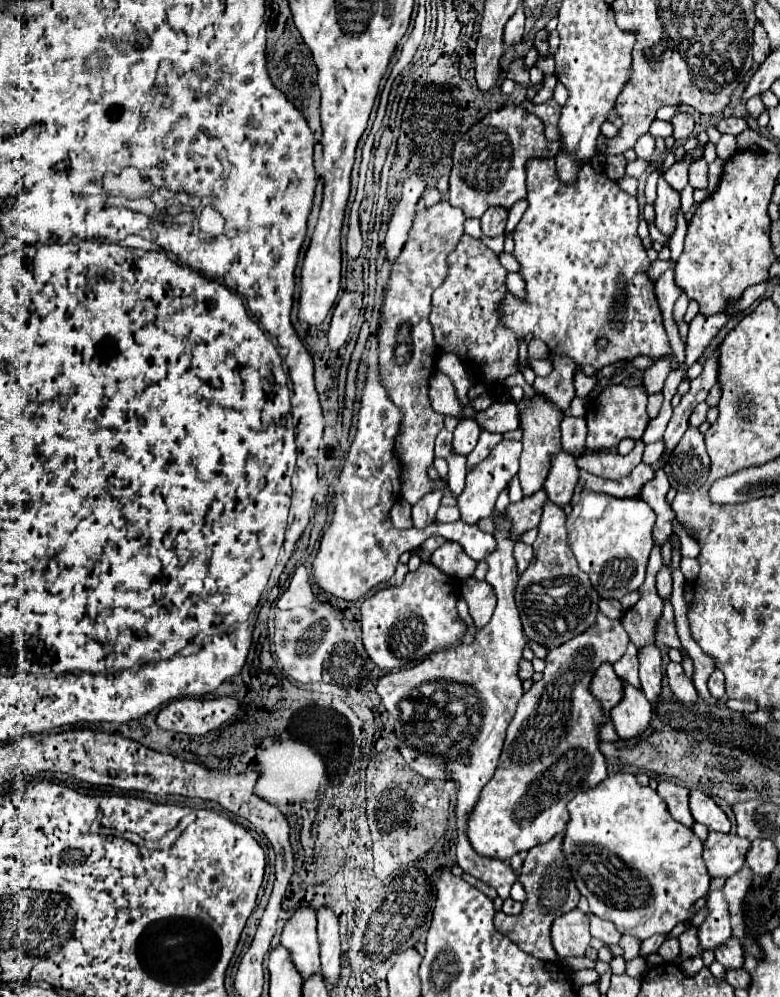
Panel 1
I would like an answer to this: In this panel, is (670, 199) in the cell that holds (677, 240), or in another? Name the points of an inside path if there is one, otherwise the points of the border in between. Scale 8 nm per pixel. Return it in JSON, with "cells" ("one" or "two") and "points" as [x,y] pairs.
{"cells":"two","points":[[670,237],[674,233],[676,227],[678,211],[681,210]]}

